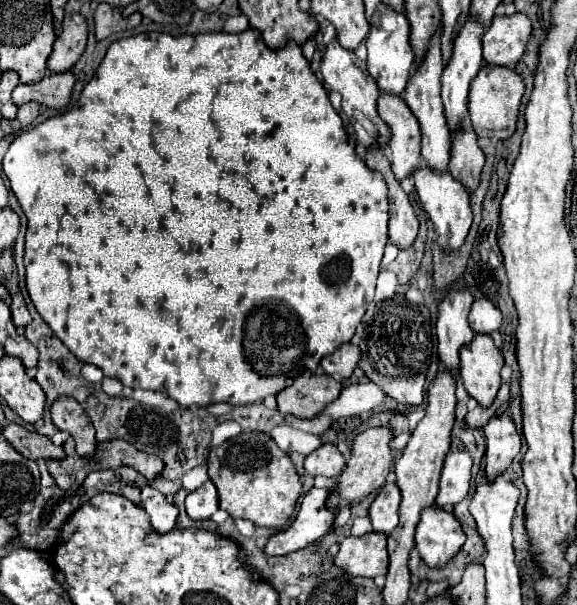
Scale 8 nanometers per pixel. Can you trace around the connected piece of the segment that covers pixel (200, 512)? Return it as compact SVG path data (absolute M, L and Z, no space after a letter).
M206 481L200 489L188 493L186 497L186 513L194 521L210 519L218 511L218 495L212 481Z

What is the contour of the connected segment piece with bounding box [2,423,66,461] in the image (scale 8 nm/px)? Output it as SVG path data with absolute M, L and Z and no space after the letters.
M8 423L2 427L2 437L24 457L28 459L62 459L64 449L56 447L48 437L28 431L26 427L18 425L18 423Z

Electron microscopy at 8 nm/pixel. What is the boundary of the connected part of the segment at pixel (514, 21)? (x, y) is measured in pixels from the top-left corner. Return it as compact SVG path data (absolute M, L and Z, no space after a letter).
M514 13L510 17L494 17L492 25L482 35L484 59L492 65L516 65L524 55L532 23L526 15Z

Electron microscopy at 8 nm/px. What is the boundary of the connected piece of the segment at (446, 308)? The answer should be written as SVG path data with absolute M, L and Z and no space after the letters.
M456 291L444 297L438 305L438 321L436 321L436 335L438 335L438 359L444 371L458 375L460 359L458 351L466 343L474 339L474 331L468 325L468 315L474 299L470 291Z

